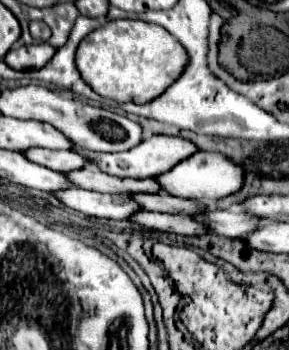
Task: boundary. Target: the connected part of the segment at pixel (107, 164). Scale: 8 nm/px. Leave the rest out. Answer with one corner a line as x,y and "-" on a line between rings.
154,135
150,139
144,139
136,149
124,151
124,153
86,153
88,159
98,165
102,171
116,175
116,177
134,177
134,179
146,179
146,177
158,177
160,173
168,173
172,165
184,161
184,157
190,157
196,153
196,145
184,137
172,137
172,135

